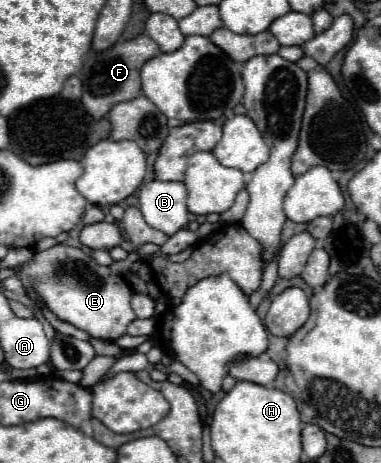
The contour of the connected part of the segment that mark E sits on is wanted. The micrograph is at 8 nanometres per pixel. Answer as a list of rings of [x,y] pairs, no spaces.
[[[56,244],[44,252],[36,252],[32,256],[32,260],[28,260],[26,264],[16,268],[16,276],[22,280],[22,286],[26,292],[38,294],[44,302],[44,306],[48,306],[60,320],[70,322],[72,326],[88,332],[92,338],[102,338],[102,340],[116,340],[122,334],[126,334],[128,324],[136,318],[132,306],[130,306],[130,298],[132,298],[132,290],[128,286],[128,282],[116,274],[112,274],[112,270],[108,266],[100,266],[94,262],[92,256],[88,256],[84,250],[74,248],[74,246],[64,246],[64,244]]]

